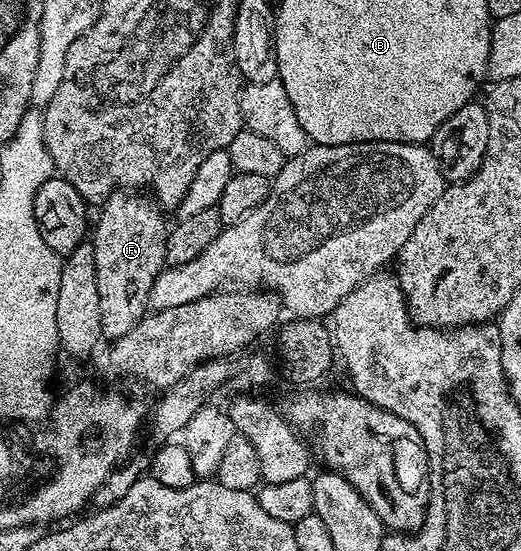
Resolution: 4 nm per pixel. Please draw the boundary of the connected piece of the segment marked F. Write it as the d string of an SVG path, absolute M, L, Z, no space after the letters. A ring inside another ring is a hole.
M117 191L103 202L100 218L95 218L90 244L96 260L96 278L102 315L101 334L115 339L126 335L149 312L148 293L154 279L166 267L166 245L170 230L161 206L140 191Z

